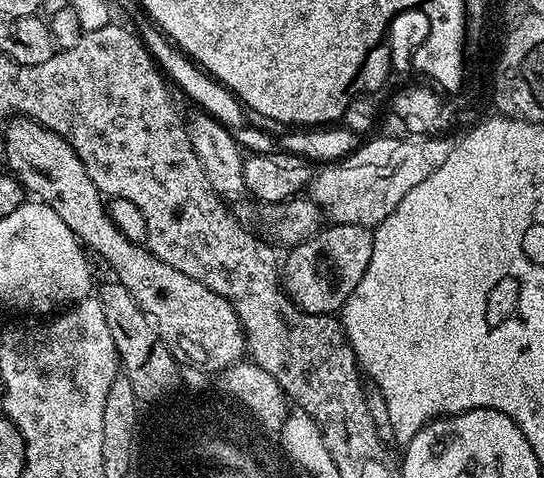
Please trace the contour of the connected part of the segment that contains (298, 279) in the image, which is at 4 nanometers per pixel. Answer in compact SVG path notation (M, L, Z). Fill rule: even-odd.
M330 224L323 227L312 238L293 245L287 251L290 253L287 254L286 260L284 256L280 264L280 279L286 297L296 306L300 306L300 310L304 310L308 314L334 316L341 313L347 298L356 288L356 282L360 282L360 278L364 276L364 270L368 266L368 258L372 256L373 241L373 231L359 224Z

